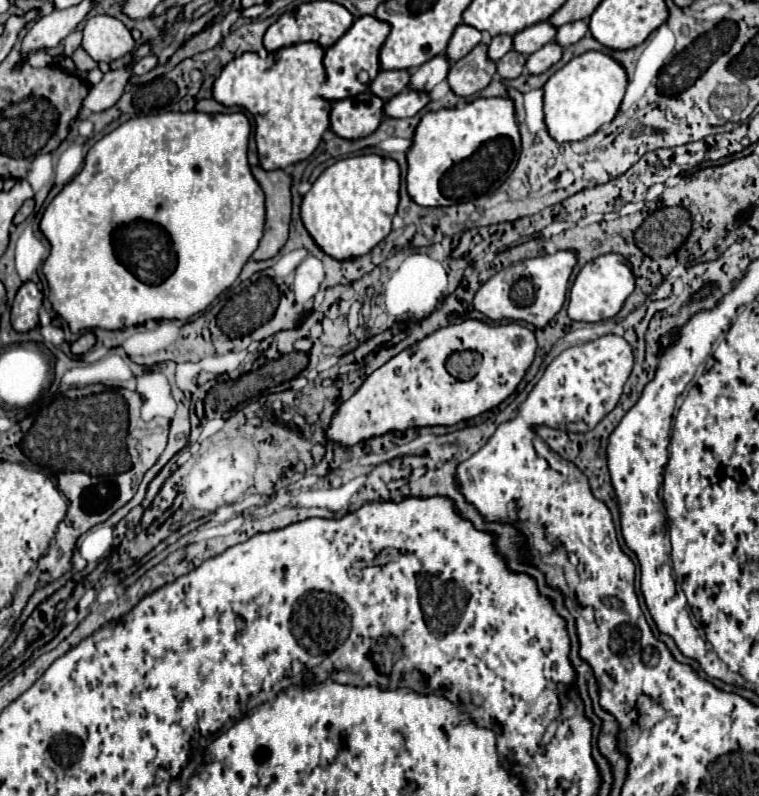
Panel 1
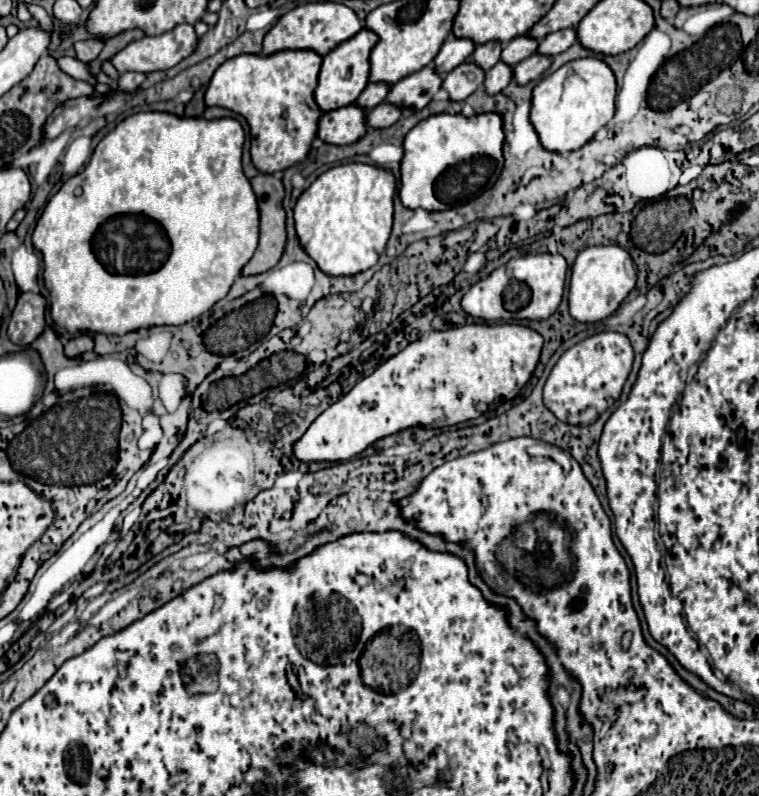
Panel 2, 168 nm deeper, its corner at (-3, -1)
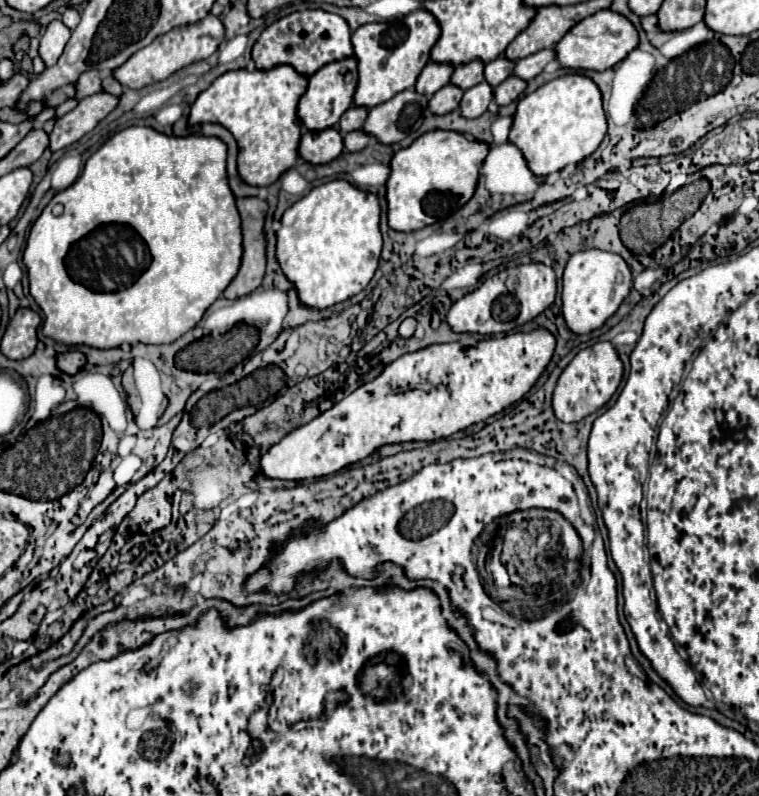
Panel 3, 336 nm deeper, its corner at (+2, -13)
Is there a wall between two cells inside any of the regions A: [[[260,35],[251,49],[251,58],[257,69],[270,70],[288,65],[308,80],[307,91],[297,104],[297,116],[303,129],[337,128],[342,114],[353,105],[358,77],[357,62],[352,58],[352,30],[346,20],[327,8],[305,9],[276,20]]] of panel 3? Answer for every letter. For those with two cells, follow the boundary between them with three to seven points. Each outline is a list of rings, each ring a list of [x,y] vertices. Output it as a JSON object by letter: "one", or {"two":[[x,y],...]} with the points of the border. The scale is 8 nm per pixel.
{"A":{"two":[[351,57],[326,63],[307,78]]}}

